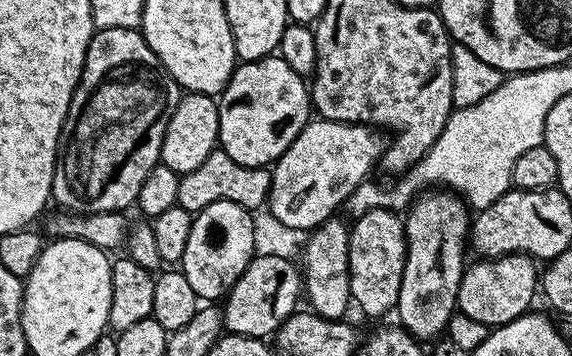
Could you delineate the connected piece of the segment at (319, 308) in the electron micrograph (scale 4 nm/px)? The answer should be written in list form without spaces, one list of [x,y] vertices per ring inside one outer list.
[[[331,217],[314,229],[304,247],[304,293],[309,308],[323,319],[341,320],[352,300],[350,277],[350,233],[349,226],[338,217]]]

